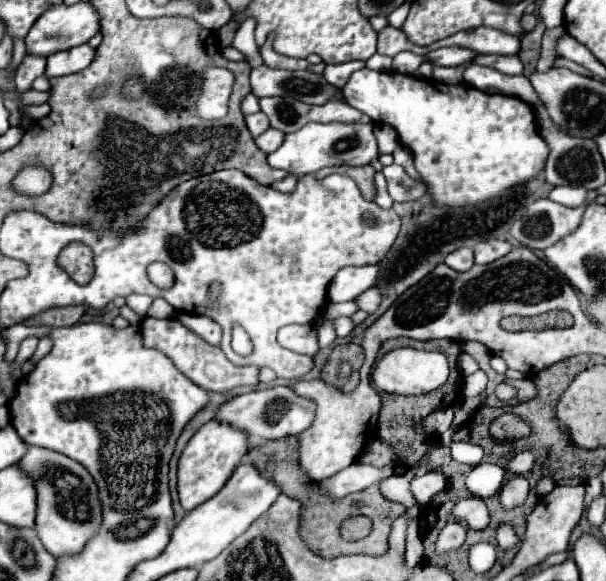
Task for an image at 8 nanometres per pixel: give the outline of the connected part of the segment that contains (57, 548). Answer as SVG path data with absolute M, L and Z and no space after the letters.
M29 446L19 466L25 468L37 484L35 530L43 546L55 558L61 558L63 554L79 554L85 548L85 542L89 542L101 528L101 502L93 476L79 462L39 446Z

